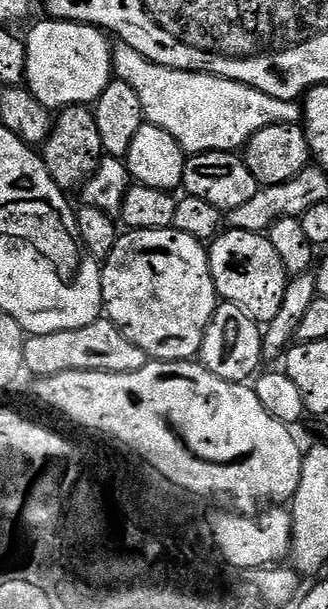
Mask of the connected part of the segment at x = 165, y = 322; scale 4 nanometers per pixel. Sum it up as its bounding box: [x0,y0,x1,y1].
[101,229,221,362]

